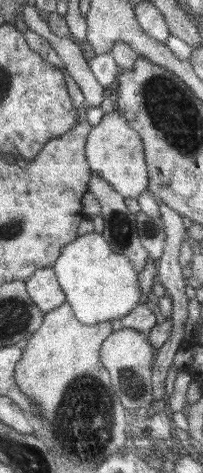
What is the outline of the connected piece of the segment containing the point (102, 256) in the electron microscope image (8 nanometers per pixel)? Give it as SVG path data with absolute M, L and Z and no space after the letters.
M100 233L76 237L66 244L53 265L57 280L65 293L66 302L71 305L76 319L84 325L96 325L103 321L122 319L138 304L142 290L138 274L124 255L114 253Z

